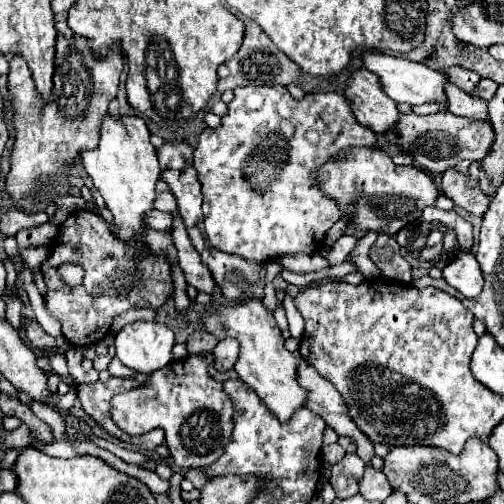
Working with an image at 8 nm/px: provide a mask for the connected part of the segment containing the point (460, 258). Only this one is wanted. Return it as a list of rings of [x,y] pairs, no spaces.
[[[460,251],[456,255],[456,259],[444,267],[442,275],[448,281],[448,285],[452,285],[464,297],[470,297],[470,299],[476,297],[484,285],[480,265],[478,265],[476,257],[472,255],[472,251]]]

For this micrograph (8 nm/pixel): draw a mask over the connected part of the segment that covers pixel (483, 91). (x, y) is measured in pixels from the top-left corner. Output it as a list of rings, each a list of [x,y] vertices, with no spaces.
[[[482,78],[473,96],[485,101],[489,101],[495,95],[497,90],[497,83],[491,79]]]

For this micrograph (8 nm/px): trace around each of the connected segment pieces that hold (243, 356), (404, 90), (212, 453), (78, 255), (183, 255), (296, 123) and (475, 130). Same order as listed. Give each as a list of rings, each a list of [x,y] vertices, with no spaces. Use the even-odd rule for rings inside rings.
[[[250,299],[244,303],[236,303],[232,307],[218,305],[212,311],[204,309],[200,321],[206,333],[216,335],[218,339],[234,337],[240,343],[240,353],[234,371],[248,387],[252,387],[258,393],[258,397],[280,421],[288,421],[294,409],[304,407],[306,391],[300,389],[300,385],[296,383],[296,363],[300,361],[300,353],[298,351],[290,353],[284,349],[280,329],[272,313],[262,305],[260,299]]]
[[[364,51],[362,63],[364,63],[364,69],[378,75],[384,93],[394,101],[404,101],[410,105],[422,105],[422,103],[434,103],[434,101],[446,103],[446,95],[444,95],[446,77],[440,71],[434,71],[424,63],[416,63],[416,61],[408,61],[402,57],[376,53],[376,51]]]
[[[192,355],[186,357],[184,361],[172,361],[168,367],[158,369],[152,373],[144,385],[124,391],[110,401],[110,417],[112,421],[128,435],[144,435],[156,427],[164,429],[166,433],[166,447],[170,447],[170,455],[174,463],[182,469],[192,469],[192,467],[204,467],[216,461],[216,457],[222,455],[222,449],[228,445],[230,435],[232,435],[232,401],[224,393],[222,383],[214,381],[208,375],[208,365],[214,363],[212,355]]]
[[[74,211],[62,225],[60,235],[54,241],[52,253],[42,265],[46,295],[46,309],[56,317],[62,325],[62,335],[75,347],[96,345],[108,333],[116,315],[126,313],[128,309],[148,307],[160,309],[166,299],[172,295],[172,265],[168,257],[158,253],[148,253],[148,257],[140,257],[136,261],[136,249],[132,249],[126,241],[114,237],[102,217],[90,211]],[[78,239],[78,249],[74,249]],[[56,263],[78,263],[86,273],[78,287],[58,285],[56,289],[48,289],[48,271],[56,269]]]
[[[172,211],[172,243],[178,251],[178,265],[184,271],[188,285],[196,287],[202,293],[212,293],[212,289],[214,289],[212,273],[202,263],[198,251],[192,247],[178,211]]]
[[[282,85],[236,87],[220,127],[206,127],[194,149],[194,169],[202,183],[208,241],[218,251],[258,263],[274,261],[282,253],[318,253],[324,247],[326,231],[340,219],[340,211],[332,199],[318,191],[312,177],[314,171],[342,149],[374,145],[376,133],[354,119],[346,97],[340,93],[306,93],[302,99],[294,99]]]
[[[450,111],[434,113],[434,115],[400,115],[400,121],[396,123],[396,129],[388,129],[386,139],[400,147],[400,151],[408,153],[414,157],[416,165],[424,169],[430,175],[442,175],[446,169],[454,167],[462,159],[472,159],[472,161],[482,161],[494,141],[494,131],[490,123],[484,121],[474,121],[466,117],[458,117]]]

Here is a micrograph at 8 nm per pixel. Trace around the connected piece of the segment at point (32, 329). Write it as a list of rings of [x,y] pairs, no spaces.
[[[30,321],[24,327],[26,327],[26,337],[32,347],[48,347],[48,345],[64,347],[66,345],[66,341],[62,337],[52,337],[52,335],[44,333],[44,329],[38,325],[38,321]]]

